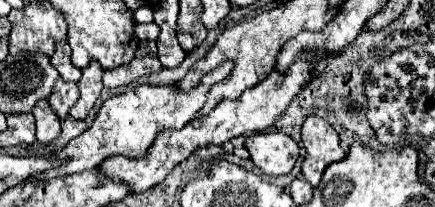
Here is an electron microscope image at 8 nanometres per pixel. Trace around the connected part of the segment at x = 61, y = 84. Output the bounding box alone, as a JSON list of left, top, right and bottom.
[49,77,79,119]

